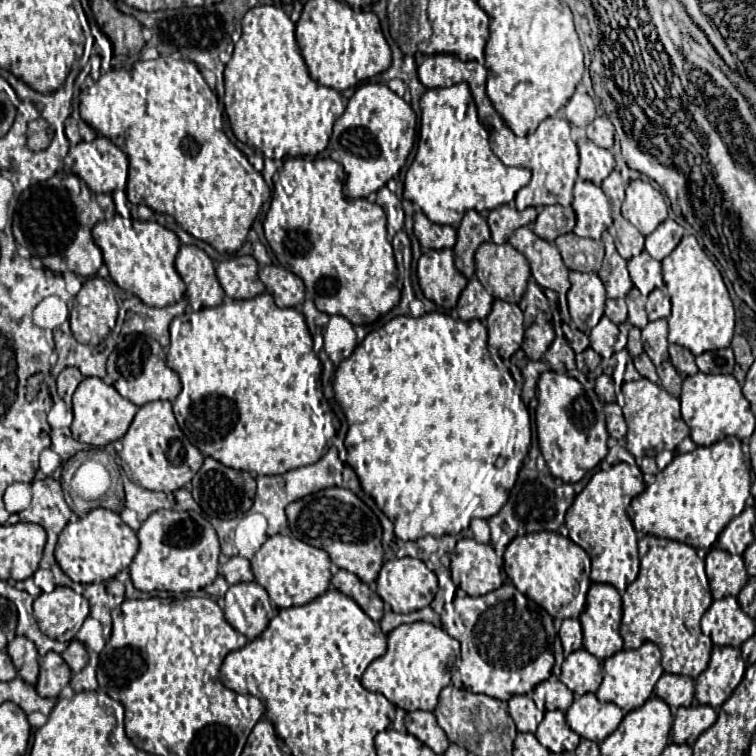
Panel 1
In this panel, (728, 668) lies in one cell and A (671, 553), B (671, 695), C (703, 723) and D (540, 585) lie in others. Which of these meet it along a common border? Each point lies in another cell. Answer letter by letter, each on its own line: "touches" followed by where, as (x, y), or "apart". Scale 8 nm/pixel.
A: touches (707, 663)
B: touches (694, 690)
C: touches (705, 704)
D: apart

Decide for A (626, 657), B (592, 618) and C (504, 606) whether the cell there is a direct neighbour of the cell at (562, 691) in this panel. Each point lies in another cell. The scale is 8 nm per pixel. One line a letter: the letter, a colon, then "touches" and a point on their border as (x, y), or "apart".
A: apart
B: apart
C: touches (539, 683)

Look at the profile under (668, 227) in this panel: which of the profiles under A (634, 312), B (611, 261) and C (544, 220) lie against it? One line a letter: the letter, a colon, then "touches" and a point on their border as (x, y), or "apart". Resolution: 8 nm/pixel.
A: apart
B: apart
C: apart

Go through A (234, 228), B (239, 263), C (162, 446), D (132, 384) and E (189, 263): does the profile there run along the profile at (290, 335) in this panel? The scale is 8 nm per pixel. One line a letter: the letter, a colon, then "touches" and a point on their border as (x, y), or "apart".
A: apart
B: touches (244, 298)
C: touches (192, 444)
D: touches (175, 372)
E: touches (209, 307)

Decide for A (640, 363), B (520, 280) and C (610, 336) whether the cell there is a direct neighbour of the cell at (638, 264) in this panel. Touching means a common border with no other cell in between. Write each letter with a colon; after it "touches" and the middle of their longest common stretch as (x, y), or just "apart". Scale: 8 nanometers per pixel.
A: apart
B: apart
C: apart

